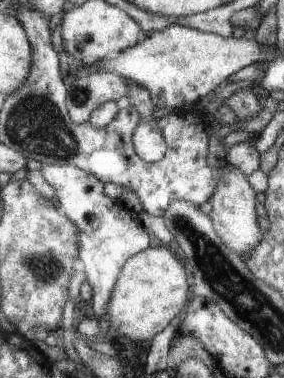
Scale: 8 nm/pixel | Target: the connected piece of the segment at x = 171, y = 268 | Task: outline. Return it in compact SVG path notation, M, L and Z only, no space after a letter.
M149 247L123 265L109 297L105 326L111 325L119 336L138 344L153 340L186 307L187 291L187 275L177 257L167 247Z

